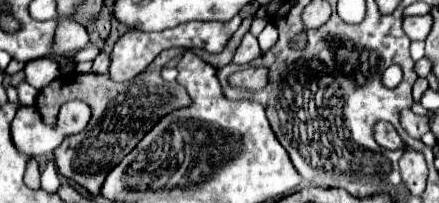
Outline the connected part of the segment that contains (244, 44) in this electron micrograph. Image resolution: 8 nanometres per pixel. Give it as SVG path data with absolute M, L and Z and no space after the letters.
M247 32L243 36L243 40L241 40L241 46L237 48L237 52L233 56L233 62L235 64L249 64L249 62L253 62L259 56L261 56L261 50L259 50L257 38L251 32Z

